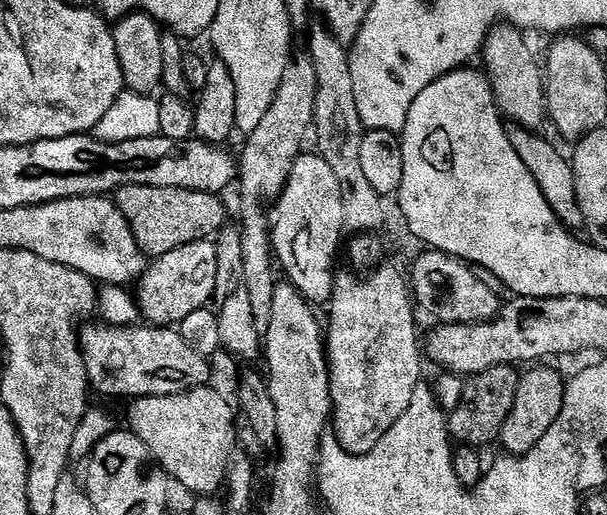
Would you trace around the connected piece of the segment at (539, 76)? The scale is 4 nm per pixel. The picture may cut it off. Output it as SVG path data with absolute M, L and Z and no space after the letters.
M497 24L484 40L482 59L483 73L487 74L492 86L492 95L501 115L512 126L520 126L523 130L539 131L540 125L548 118L546 105L546 74L538 64L529 57L523 39L524 31L516 26Z

